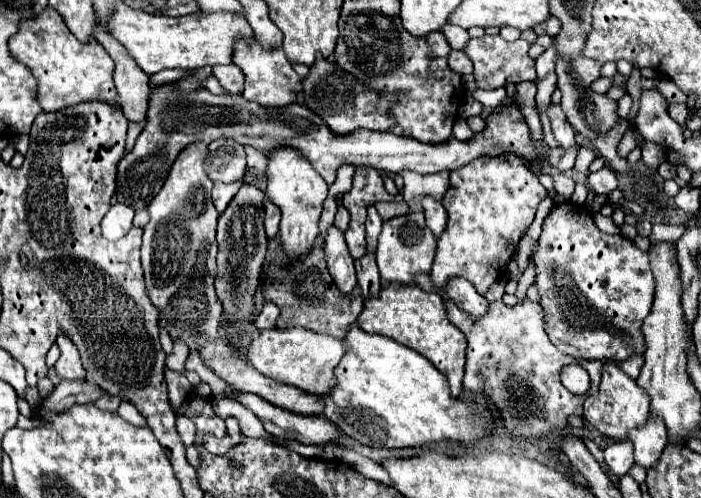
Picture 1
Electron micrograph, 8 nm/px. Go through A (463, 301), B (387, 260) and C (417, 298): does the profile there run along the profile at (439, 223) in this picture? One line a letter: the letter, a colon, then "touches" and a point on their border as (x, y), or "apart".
A: apart
B: touches (426, 223)
C: apart

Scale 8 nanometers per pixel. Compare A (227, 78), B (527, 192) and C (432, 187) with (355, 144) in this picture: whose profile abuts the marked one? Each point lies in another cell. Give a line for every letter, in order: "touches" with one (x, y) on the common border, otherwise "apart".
A: touches (235, 94)
B: touches (487, 156)
C: touches (423, 174)

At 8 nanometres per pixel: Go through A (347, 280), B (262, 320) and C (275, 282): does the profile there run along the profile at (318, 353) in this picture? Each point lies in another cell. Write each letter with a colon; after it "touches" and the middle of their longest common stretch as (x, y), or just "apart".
A: apart
B: touches (267, 328)
C: touches (310, 329)

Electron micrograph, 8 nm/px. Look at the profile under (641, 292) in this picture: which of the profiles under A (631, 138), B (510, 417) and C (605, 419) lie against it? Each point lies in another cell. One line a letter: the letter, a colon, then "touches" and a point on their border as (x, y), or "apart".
A: apart
B: touches (549, 337)
C: touches (613, 359)

